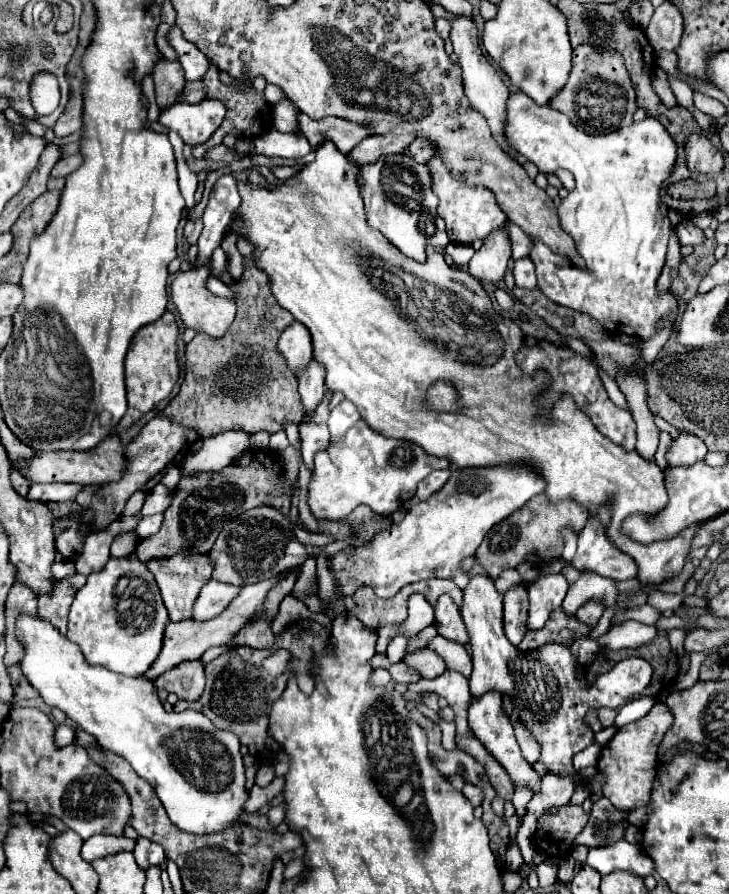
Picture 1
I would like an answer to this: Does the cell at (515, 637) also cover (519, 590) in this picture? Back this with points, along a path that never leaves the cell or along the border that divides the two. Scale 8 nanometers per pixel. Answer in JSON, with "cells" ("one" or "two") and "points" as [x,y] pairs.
{"cells":"one","points":[[515,635]]}

